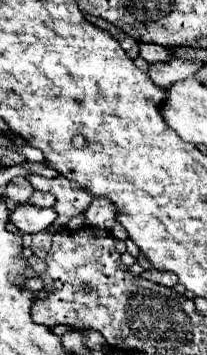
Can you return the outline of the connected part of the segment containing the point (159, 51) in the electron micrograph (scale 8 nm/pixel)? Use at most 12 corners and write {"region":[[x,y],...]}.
{"region":[[138,41],[140,55],[152,61],[168,61],[168,49]]}

